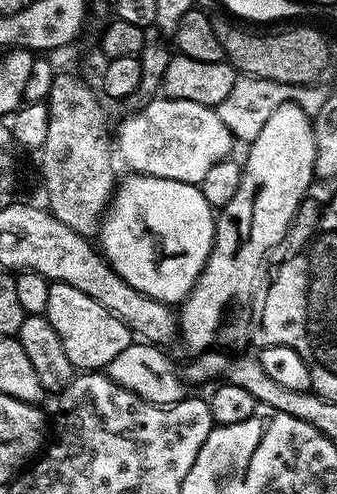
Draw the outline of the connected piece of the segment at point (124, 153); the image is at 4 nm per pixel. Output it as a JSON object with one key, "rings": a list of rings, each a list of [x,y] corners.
{"rings":[[[162,95],[126,116],[130,117],[119,123],[118,135],[116,131],[116,153],[120,161],[122,156],[130,173],[201,186],[205,173],[216,163],[227,160],[230,148],[236,145],[228,127],[220,123],[217,108],[188,103],[188,99]]]}

